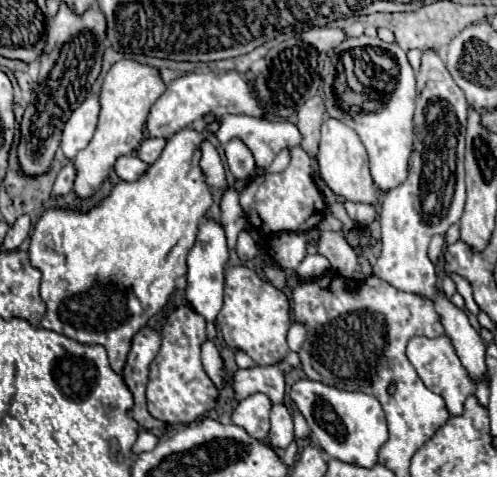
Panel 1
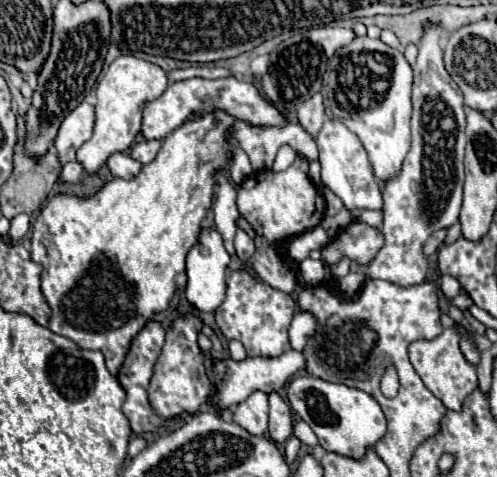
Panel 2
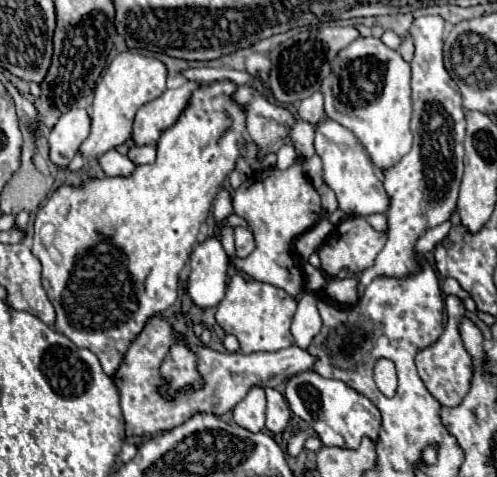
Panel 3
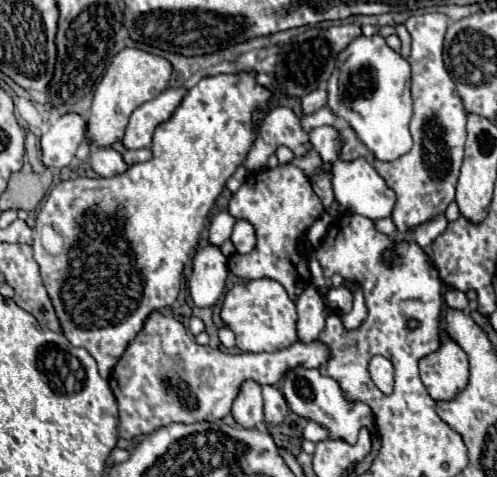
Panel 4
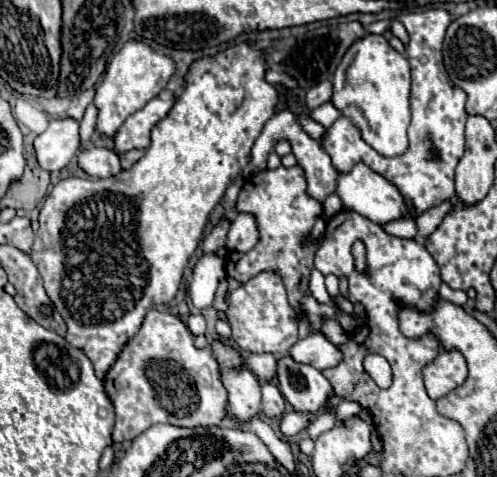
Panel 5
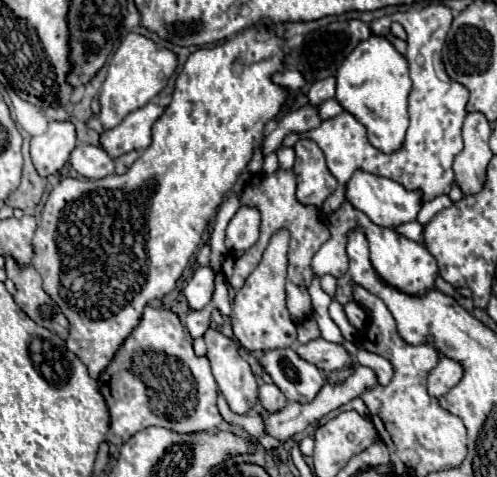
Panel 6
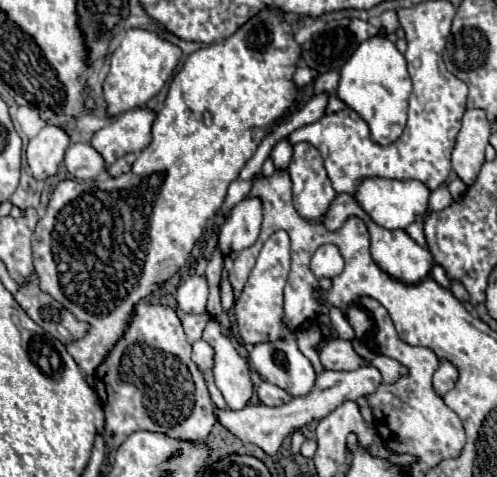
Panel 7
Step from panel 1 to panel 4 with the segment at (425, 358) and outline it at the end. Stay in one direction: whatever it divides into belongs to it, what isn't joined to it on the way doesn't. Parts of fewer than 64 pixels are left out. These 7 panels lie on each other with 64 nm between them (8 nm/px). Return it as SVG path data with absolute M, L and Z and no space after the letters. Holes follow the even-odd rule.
M444 290L444 302L446 302L446 306L458 308L458 310L464 310L468 306L468 298L460 290ZM444 338L438 352L420 360L420 378L434 400L450 400L468 384L468 356L452 340Z

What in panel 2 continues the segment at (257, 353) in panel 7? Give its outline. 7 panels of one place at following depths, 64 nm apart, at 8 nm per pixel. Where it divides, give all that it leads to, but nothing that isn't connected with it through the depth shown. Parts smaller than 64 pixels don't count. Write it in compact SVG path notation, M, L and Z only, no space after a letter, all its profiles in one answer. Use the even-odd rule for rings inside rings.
M296 376L286 390L292 410L314 430L320 446L326 452L340 452L342 456L364 456L368 446L374 446L386 432L386 418L372 396L358 388L326 382L316 376Z

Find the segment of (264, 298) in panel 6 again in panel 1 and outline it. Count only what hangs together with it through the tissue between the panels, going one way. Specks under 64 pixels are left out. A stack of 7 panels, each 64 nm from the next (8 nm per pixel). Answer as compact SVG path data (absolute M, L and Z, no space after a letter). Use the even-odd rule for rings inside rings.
M246 266L230 268L230 274L226 274L224 306L218 312L216 326L232 350L244 350L256 364L276 364L290 352L286 344L290 324L290 300L282 290L274 288Z

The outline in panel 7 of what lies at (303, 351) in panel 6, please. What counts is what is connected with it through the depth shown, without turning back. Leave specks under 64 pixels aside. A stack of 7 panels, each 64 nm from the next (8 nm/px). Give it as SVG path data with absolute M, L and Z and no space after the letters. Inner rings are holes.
M340 338L318 348L318 354L326 370L356 370L358 366L368 366L368 362L356 354L352 342Z

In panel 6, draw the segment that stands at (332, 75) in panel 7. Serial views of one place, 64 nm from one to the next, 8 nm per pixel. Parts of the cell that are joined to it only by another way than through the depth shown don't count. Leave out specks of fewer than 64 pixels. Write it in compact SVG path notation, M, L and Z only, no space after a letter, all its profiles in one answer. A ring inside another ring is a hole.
M328 76L324 80L316 80L308 92L308 98L312 104L320 104L328 98L334 98L334 92L336 92L336 78L334 76Z

